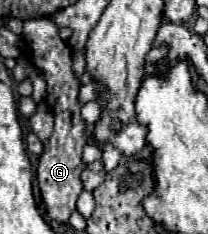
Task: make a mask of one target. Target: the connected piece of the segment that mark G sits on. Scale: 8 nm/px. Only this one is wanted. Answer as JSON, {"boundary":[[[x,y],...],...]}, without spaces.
{"boundary":[[[37,18],[37,20],[25,20],[23,28],[23,42],[27,42],[27,52],[33,64],[43,72],[47,80],[47,106],[51,106],[55,114],[55,130],[47,144],[47,148],[41,154],[39,168],[37,168],[37,182],[41,190],[41,198],[45,202],[45,208],[49,216],[53,218],[53,210],[61,210],[67,218],[75,210],[75,202],[79,194],[83,192],[81,172],[87,166],[81,158],[83,146],[85,146],[85,122],[81,118],[81,102],[79,102],[79,78],[75,76],[71,68],[71,50],[69,46],[59,38],[59,28],[49,18]]]}

